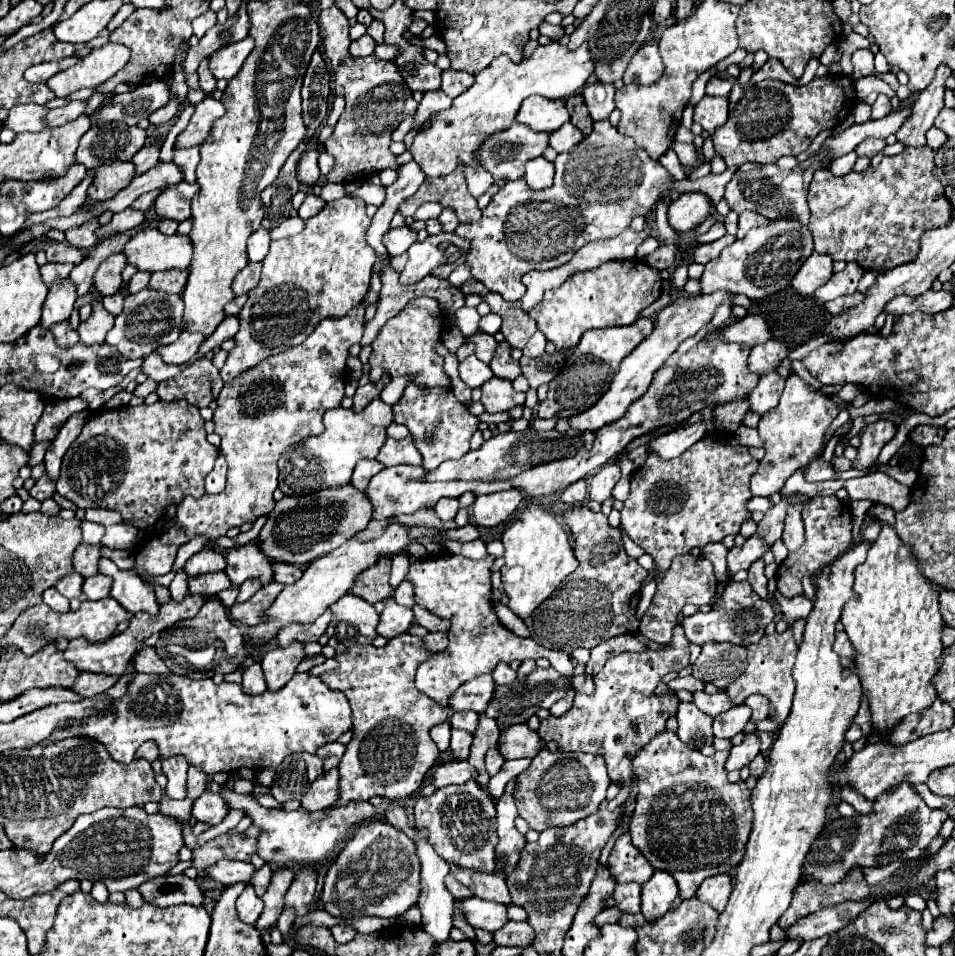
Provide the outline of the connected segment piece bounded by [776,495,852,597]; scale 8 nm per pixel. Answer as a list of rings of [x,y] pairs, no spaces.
[[[812,497],[804,507],[802,507],[802,521],[806,527],[806,543],[794,551],[788,553],[784,563],[778,567],[776,581],[778,581],[778,591],[784,597],[796,597],[804,595],[802,589],[802,577],[808,573],[816,577],[824,565],[830,565],[834,559],[844,555],[850,547],[850,533],[852,533],[852,513],[846,503],[842,503],[838,497]]]

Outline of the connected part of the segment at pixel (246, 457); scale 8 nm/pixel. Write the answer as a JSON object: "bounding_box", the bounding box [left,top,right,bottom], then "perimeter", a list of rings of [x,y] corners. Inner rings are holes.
{"bounding_box":[134,303,366,581],"perimeter":[[[360,303],[344,317],[328,317],[320,321],[302,345],[260,361],[260,365],[240,373],[222,387],[212,421],[216,425],[214,431],[222,437],[220,453],[228,461],[226,489],[218,494],[205,493],[199,499],[185,496],[176,509],[176,527],[162,533],[160,539],[150,539],[142,545],[136,553],[134,573],[144,581],[168,573],[174,565],[176,551],[198,535],[212,539],[204,545],[206,551],[220,551],[214,543],[216,537],[226,535],[232,527],[254,523],[258,517],[270,513],[274,505],[272,493],[278,487],[276,461],[290,445],[320,435],[320,431],[324,431],[322,415],[328,409],[340,407],[340,401],[344,399],[348,347],[362,339],[364,311],[366,305]]]}

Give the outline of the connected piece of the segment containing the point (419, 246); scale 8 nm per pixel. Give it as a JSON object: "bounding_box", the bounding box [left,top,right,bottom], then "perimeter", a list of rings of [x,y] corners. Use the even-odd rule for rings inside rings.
{"bounding_box":[400,233,470,287],"perimeter":[[[440,233],[440,235],[428,237],[422,243],[416,241],[408,249],[408,263],[400,271],[400,285],[404,285],[404,287],[414,285],[414,283],[422,281],[426,275],[430,275],[438,265],[446,263],[446,257],[442,257],[444,251],[438,247],[444,241],[456,245],[460,251],[468,251],[470,249],[468,241],[460,239],[456,233]]]}

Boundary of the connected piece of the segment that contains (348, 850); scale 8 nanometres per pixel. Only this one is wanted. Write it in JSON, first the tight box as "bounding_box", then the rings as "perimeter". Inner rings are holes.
{"bounding_box":[322,821,420,919],"perimeter":[[[370,821],[354,833],[354,837],[342,849],[338,859],[328,867],[322,889],[326,911],[336,917],[362,917],[362,915],[388,919],[400,917],[412,905],[416,905],[418,897],[420,897],[420,859],[416,857],[416,845],[408,837],[404,837],[400,829],[386,821]]]}

